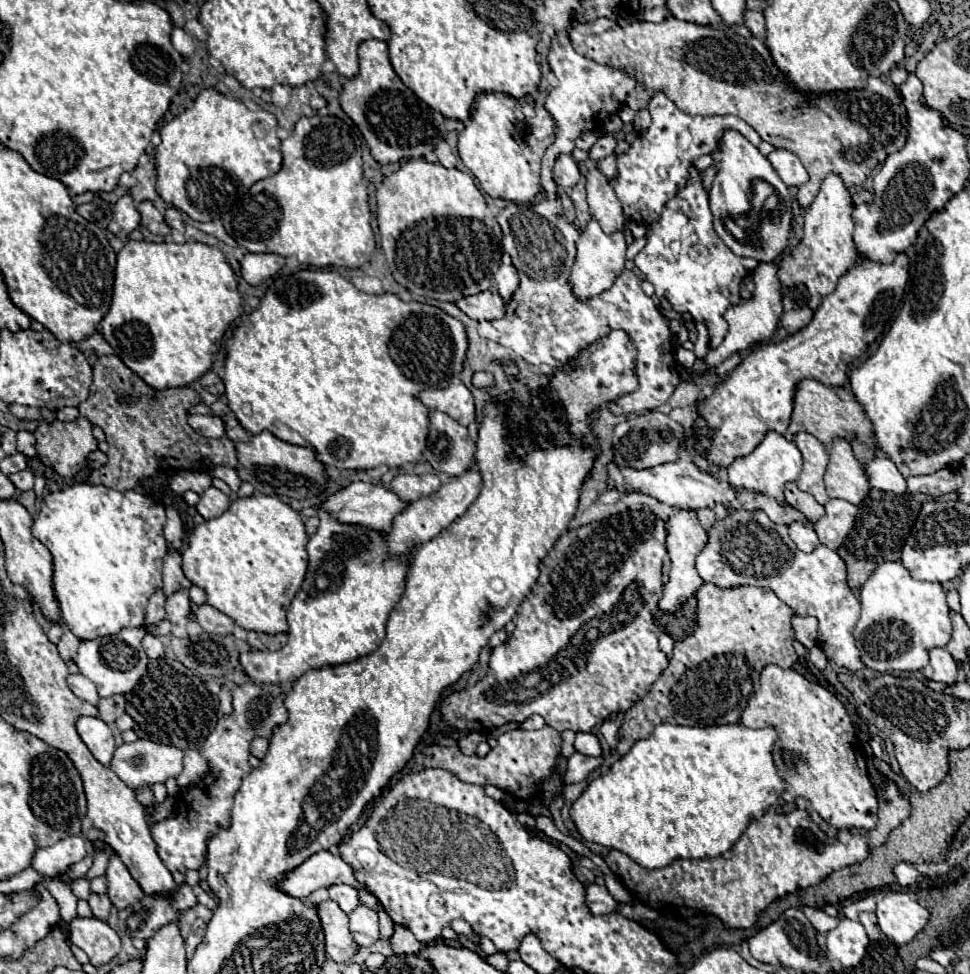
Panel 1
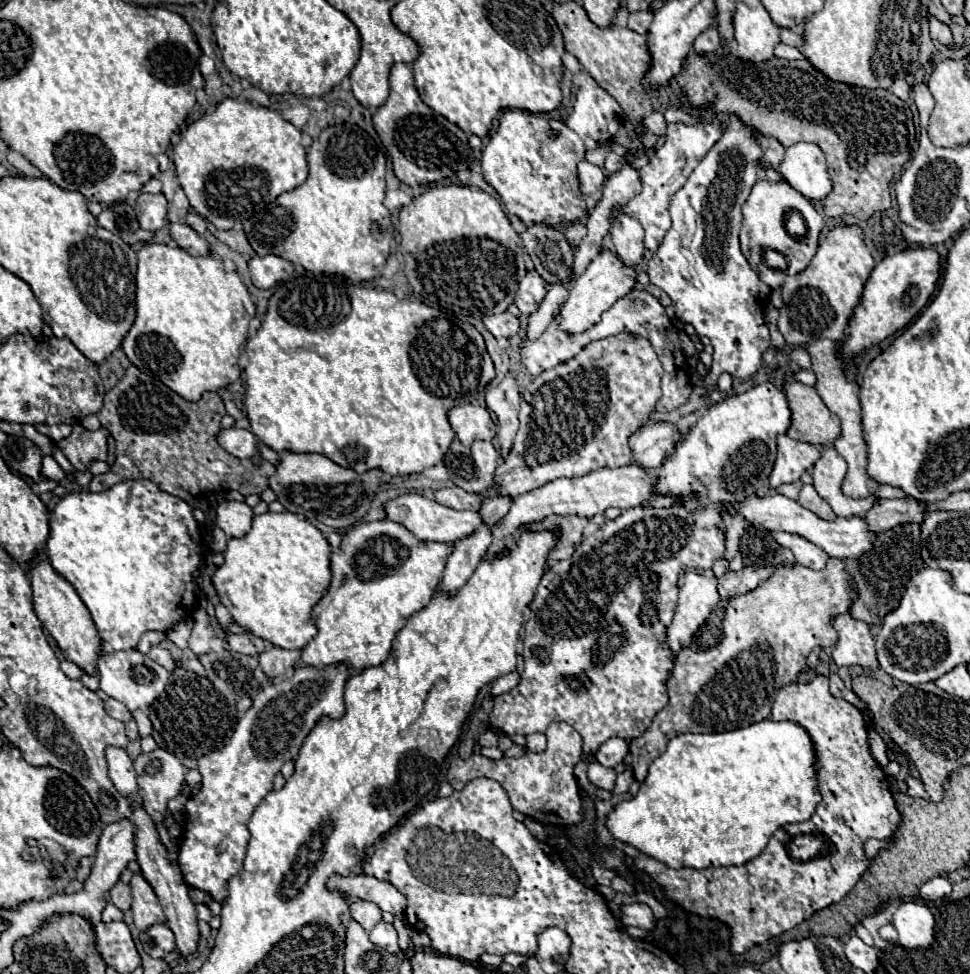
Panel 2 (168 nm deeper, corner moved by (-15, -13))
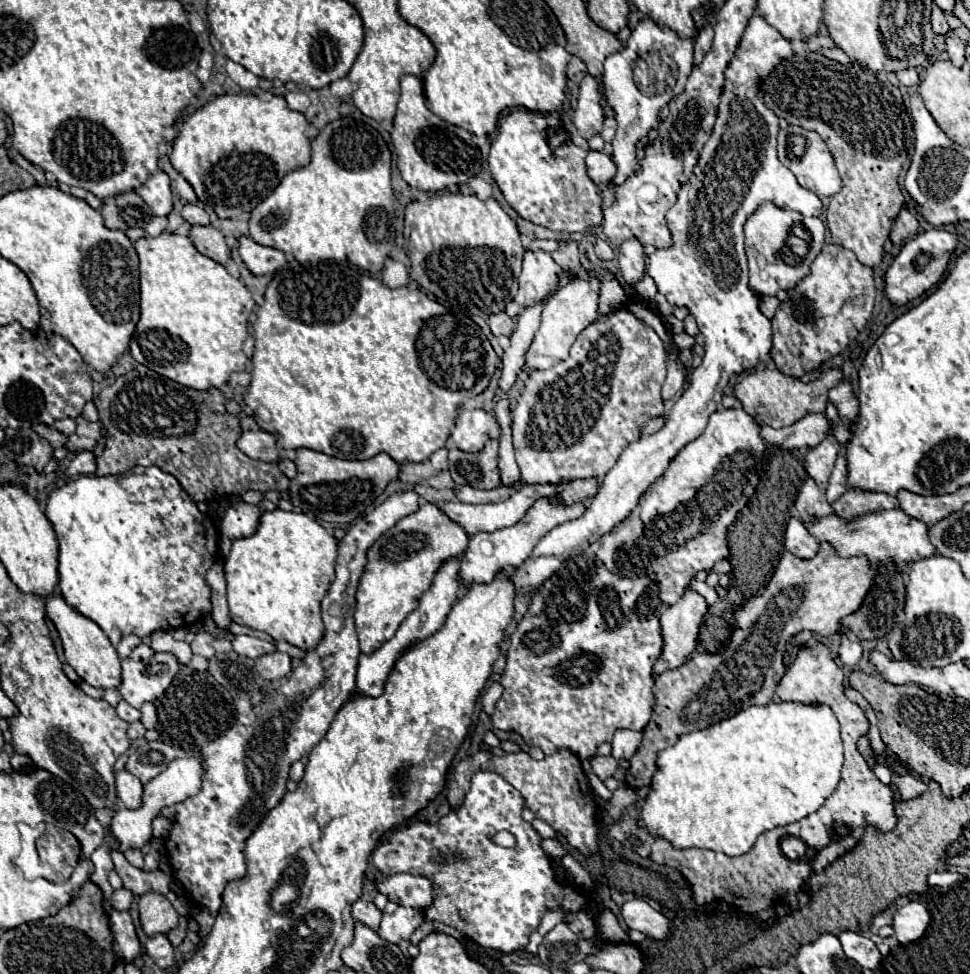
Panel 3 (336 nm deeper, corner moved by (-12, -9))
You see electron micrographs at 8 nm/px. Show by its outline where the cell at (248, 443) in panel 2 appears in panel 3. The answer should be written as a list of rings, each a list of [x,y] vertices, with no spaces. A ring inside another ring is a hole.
[[[263,429],[257,431],[243,431],[237,439],[237,447],[249,455],[251,459],[261,459],[261,461],[269,461],[275,463],[279,461],[281,453],[275,445],[275,437]]]

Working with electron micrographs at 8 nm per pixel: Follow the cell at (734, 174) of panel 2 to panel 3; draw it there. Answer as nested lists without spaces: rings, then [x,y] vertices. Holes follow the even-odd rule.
[[[753,15],[745,27],[735,57],[725,71],[717,123],[693,169],[695,181],[687,183],[687,191],[685,185],[681,185],[681,203],[677,193],[675,205],[667,211],[673,245],[655,251],[649,257],[647,275],[653,277],[659,293],[663,293],[671,305],[687,307],[695,317],[699,331],[705,335],[703,363],[693,371],[691,385],[673,405],[665,427],[657,433],[641,435],[639,441],[631,443],[621,453],[617,465],[605,475],[601,491],[593,497],[593,503],[583,517],[551,529],[535,545],[533,555],[513,571],[511,581],[517,591],[535,593],[567,559],[579,555],[585,547],[621,523],[621,519],[625,519],[625,515],[637,505],[643,491],[665,473],[675,455],[701,435],[709,415],[719,409],[729,379],[737,373],[767,367],[771,363],[771,321],[759,311],[759,295],[749,287],[743,225],[763,201],[773,201],[777,207],[793,209],[803,215],[821,215],[823,211],[819,197],[803,189],[795,175],[779,163],[775,151],[779,119],[761,103],[761,79],[765,79],[787,55],[793,55],[791,43],[761,15]],[[697,185],[703,185],[707,201],[697,201]],[[683,193],[695,195],[695,199],[687,199],[693,203],[683,203]]]

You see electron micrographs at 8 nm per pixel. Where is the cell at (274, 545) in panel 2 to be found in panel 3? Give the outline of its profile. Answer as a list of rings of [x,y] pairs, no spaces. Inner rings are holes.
[[[281,509],[265,511],[261,515],[257,531],[251,537],[235,539],[231,545],[231,553],[225,561],[227,603],[231,619],[239,625],[265,631],[275,641],[287,641],[305,651],[313,649],[323,637],[321,599],[325,597],[331,581],[335,579],[335,559],[337,559],[337,539],[317,521],[295,511],[291,513]]]

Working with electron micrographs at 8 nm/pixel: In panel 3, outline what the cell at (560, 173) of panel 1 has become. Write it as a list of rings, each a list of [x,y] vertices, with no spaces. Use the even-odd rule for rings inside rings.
[[[589,151],[585,161],[587,161],[587,175],[597,185],[609,183],[611,177],[615,175],[615,165],[613,165],[611,157],[601,151]]]

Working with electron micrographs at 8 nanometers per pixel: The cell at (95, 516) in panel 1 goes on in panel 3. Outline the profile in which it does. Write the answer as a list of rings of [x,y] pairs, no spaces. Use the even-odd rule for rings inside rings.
[[[149,469],[149,473],[133,473],[133,475],[107,475],[107,477],[79,477],[73,483],[67,483],[61,489],[55,489],[49,495],[47,509],[45,509],[47,519],[51,521],[57,541],[59,541],[59,593],[63,599],[83,613],[85,617],[93,619],[109,637],[113,647],[119,645],[119,641],[125,635],[139,635],[139,637],[149,637],[157,629],[177,629],[193,623],[199,615],[207,615],[211,609],[209,601],[209,587],[205,583],[205,571],[213,565],[215,553],[217,553],[217,535],[213,531],[211,521],[197,509],[193,499],[183,491],[183,487],[177,483],[177,479],[169,473],[163,473],[161,469]]]

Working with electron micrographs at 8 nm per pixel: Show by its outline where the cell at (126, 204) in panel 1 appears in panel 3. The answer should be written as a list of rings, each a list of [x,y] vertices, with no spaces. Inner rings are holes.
[[[163,171],[153,173],[141,187],[139,187],[139,197],[149,205],[151,213],[157,217],[167,217],[173,209],[171,205],[171,187],[169,187],[169,177]]]

